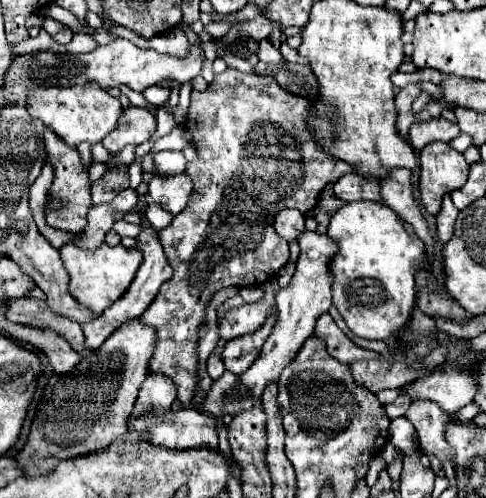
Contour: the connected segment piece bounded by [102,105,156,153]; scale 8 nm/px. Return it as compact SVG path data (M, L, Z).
M128 105L122 113L122 119L118 121L118 127L104 139L104 147L110 153L122 151L124 145L140 145L152 137L156 131L156 115L146 107L134 107Z

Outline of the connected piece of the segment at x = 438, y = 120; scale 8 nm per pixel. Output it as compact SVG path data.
M434 117L422 123L414 123L408 131L408 137L414 145L416 151L420 151L422 147L426 147L432 141L452 141L456 135L460 133L458 125L452 121L446 121L444 117Z

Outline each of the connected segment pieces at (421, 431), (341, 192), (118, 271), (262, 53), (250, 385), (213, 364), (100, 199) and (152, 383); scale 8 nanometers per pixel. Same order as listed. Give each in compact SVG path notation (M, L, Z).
M414 401L404 417L414 425L418 433L420 451L424 455L434 455L440 463L444 461L454 463L454 449L448 445L444 437L446 425L454 421L454 417L446 415L432 401Z
M356 173L342 175L334 183L336 197L344 201L380 201L380 183L376 179L366 179Z
M64 245L60 249L62 261L66 271L70 273L70 293L74 299L86 307L90 307L94 313L102 313L106 307L110 307L118 297L124 295L128 285L132 283L140 263L142 263L142 251L140 249L128 249L124 245L102 245L96 251L84 251L80 247Z
M264 39L264 41L260 41L258 59L268 65L276 65L276 63L282 61L282 55L280 55L280 51L276 47L272 47L272 43L268 39Z
M304 231L298 237L298 245L300 245L300 257L296 261L296 273L288 283L288 287L280 289L276 297L278 321L270 337L266 339L258 359L242 375L234 375L226 371L218 381L214 381L210 391L206 393L206 399L202 401L202 407L200 407L202 413L214 415L214 417L224 417L224 415L234 417L240 411L248 411L250 407L254 407L260 401L266 385L274 383L282 375L282 369L290 363L290 359L294 359L302 343L312 335L316 319L332 307L332 295L330 295L332 277L328 271L328 261L336 253L336 243L328 235Z
M212 353L210 359L208 359L208 375L212 379L218 379L218 375L224 373L224 365L222 365L222 359L218 353Z
M108 167L106 173L98 181L92 183L92 203L94 205L108 203L108 201L112 201L126 187L128 187L126 167L122 167L122 169Z
M148 375L146 381L140 387L138 403L134 405L132 417L140 417L146 413L152 413L156 407L170 409L170 405L176 401L176 387L170 379L164 375Z

